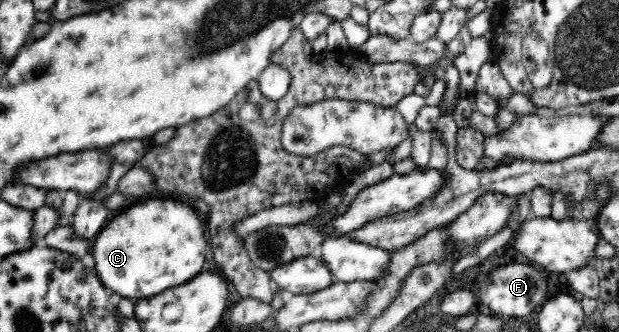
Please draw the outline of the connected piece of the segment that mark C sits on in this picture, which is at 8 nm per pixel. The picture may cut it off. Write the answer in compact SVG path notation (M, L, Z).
M143 198L136 202L134 205L127 207L125 212L121 212L121 210L112 214L110 222L97 234L94 238L94 244L91 247L91 255L93 259L95 259L95 273L99 278L99 281L104 284L105 287L109 288L109 290L113 290L113 292L117 292L120 294L122 298L126 299L144 299L151 298L152 296L161 294L162 292L169 291L172 288L177 288L179 285L185 284L189 282L189 280L193 280L193 278L197 278L199 274L201 274L201 270L203 270L203 264L208 260L207 258L207 250L210 247L210 242L205 238L204 222L202 222L202 217L199 212L195 212L193 208L189 208L189 206L185 206L185 204L181 204L181 202L173 202L173 200L162 200L162 199L148 199Z

